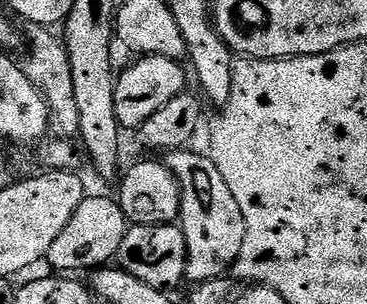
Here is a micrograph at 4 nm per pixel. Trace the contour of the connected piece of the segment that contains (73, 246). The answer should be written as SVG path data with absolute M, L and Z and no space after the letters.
M87 195L80 207L76 207L76 215L68 219L68 227L64 227L64 231L60 231L59 237L52 242L45 260L50 261L51 267L54 268L51 270L62 275L78 275L81 269L94 271L99 267L109 266L118 256L120 243L124 243L127 228L124 211L113 196Z

